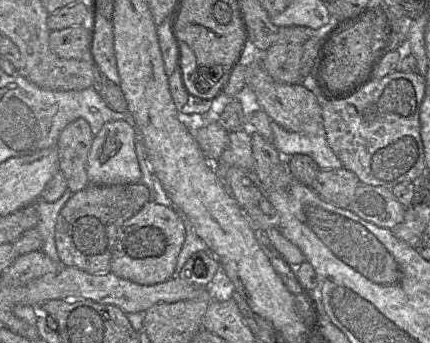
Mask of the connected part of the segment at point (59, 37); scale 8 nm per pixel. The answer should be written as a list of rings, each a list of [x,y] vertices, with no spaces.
[[[85,24],[51,31],[49,34],[50,50],[63,59],[87,59],[89,42],[90,32]]]

